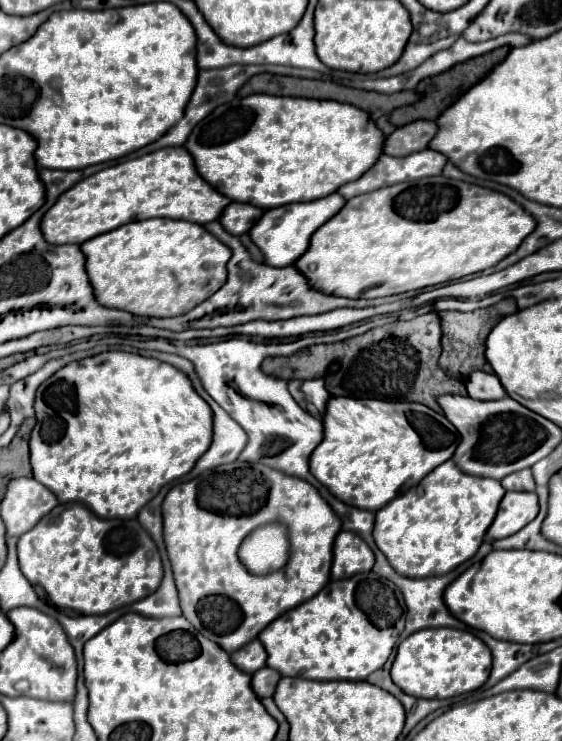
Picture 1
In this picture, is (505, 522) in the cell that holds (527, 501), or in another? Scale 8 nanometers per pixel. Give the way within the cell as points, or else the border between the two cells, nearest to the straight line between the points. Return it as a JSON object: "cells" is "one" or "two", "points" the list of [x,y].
{"cells":"one","points":[[514,511]]}

